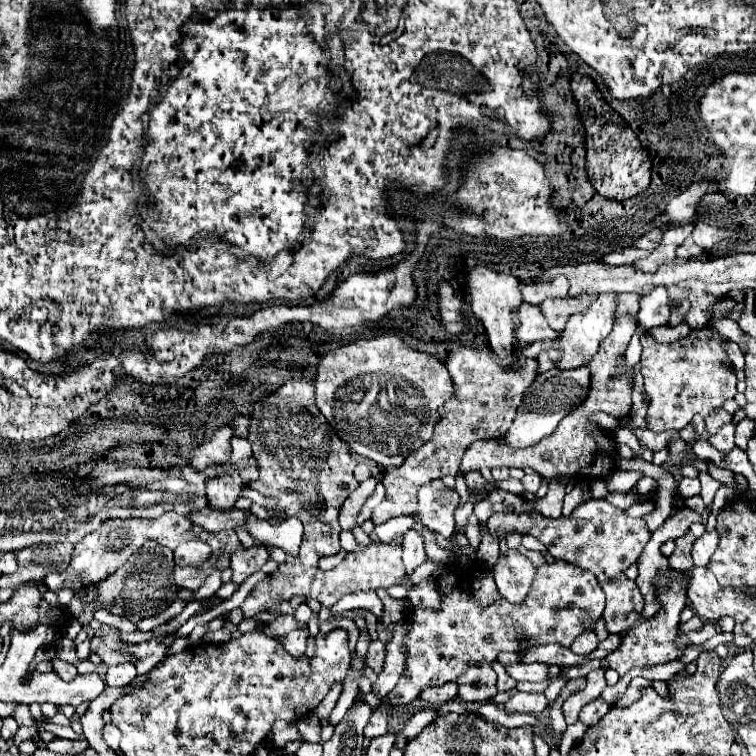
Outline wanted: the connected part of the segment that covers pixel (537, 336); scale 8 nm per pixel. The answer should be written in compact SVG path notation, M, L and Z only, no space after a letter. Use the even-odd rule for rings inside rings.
M522 303L522 307L518 309L518 317L520 317L520 327L516 329L516 337L518 337L520 345L530 345L536 341L546 341L546 339L558 337L558 333L554 329L550 329L550 325L538 305Z

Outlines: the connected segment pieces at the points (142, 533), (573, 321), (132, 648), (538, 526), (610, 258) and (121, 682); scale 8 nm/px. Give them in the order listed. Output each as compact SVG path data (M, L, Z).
M170 511L168 515L162 515L162 517L158 517L158 519L109 519L105 521L98 530L94 531L94 533L86 535L80 543L74 545L72 561L70 561L70 567L68 567L66 571L62 571L60 575L48 575L48 577L44 579L44 583L46 583L46 587L48 587L50 591L58 591L58 589L64 589L64 587L68 587L68 589L78 589L78 587L88 585L88 583L104 581L110 573L114 573L118 567L124 565L126 557L130 557L130 555L134 555L134 553L140 553L140 551L144 549L144 545L140 545L140 547L134 549L132 543L142 543L142 541L150 541L150 539L158 541L160 545L164 545L164 547L168 547L168 549L172 551L174 551L182 541L190 541L190 539L192 539L192 541L206 541L206 543L210 543L210 545L212 545L212 553L214 553L218 547L222 547L222 553L220 553L218 561L216 561L210 569L206 569L204 573L202 573L198 567L174 567L174 581L176 581L176 585L178 585L178 587L192 589L192 591L198 589L212 571L224 571L224 569L228 569L228 567L230 567L230 555L232 555L232 551L236 551L236 549L242 545L234 533L230 533L230 535L226 535L226 537L224 537L224 535L210 535L202 525L196 525L196 523L188 521L186 517L174 513L174 511Z
M602 293L600 299L596 299L584 313L572 315L560 335L560 343L556 351L562 353L562 357L556 361L556 369L576 369L588 365L590 357L598 353L598 345L602 339L612 331L612 315L616 311L616 293Z
M166 635L160 639L160 645L156 645L156 641L148 641L148 643L138 643L138 645L128 645L128 647L122 647L122 651L126 653L134 653L138 657L138 663L136 663L136 669L138 673L148 673L154 665L158 665L162 659L164 659L164 653L166 649L170 647L172 635Z
M590 499L574 509L570 517L542 517L540 513L492 513L488 519L488 529L496 541L500 537L506 537L510 533L520 535L532 535L540 543L546 545L548 553L554 559L570 561L578 567L584 567L592 571L606 593L606 609L604 609L604 621L610 633L624 635L630 631L636 623L642 621L642 609L644 609L644 597L638 589L638 585L624 575L624 569L628 569L632 563L638 561L644 545L650 541L650 531L644 523L644 519L632 519L622 509L610 505L608 501Z
M622 247L622 249L616 249L616 251L608 253L608 255L604 255L602 261L608 263L608 265L632 265L634 261L638 261L642 257L648 257L648 255L650 255L650 251L646 251L646 249Z
M122 663L122 665L116 665L116 667L108 667L106 683L108 683L110 687L124 687L124 685L128 685L134 677L136 677L134 665L132 665L132 663Z

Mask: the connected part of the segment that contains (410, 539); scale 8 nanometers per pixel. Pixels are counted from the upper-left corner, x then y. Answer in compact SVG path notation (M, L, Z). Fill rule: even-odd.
M406 531L404 533L404 567L406 573L412 573L414 569L420 566L420 563L426 561L424 553L424 541L416 531Z

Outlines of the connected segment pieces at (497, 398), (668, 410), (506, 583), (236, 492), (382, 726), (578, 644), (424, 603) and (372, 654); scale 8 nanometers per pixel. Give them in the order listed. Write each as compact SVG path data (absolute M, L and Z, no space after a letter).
M460 347L458 351L450 353L446 367L456 387L454 399L450 399L442 407L442 419L436 423L431 439L419 450L410 453L400 467L384 472L382 483L386 487L386 495L371 516L372 522L376 525L392 517L415 516L418 489L422 485L428 481L442 479L444 475L456 475L462 455L474 441L492 439L510 429L516 415L516 407L520 405L524 391L536 377L538 361L526 359L522 367L506 369L500 367L496 357L492 357L486 351L478 351L474 347Z
M709 326L691 330L689 334L669 345L656 343L650 335L642 335L642 377L648 395L646 421L654 433L682 429L694 415L706 419L736 393L736 369L726 355L728 337Z
M510 549L508 555L500 557L498 565L492 571L500 595L510 603L522 603L534 581L536 567L520 551Z
M248 467L244 471L228 473L222 477L212 477L206 481L206 495L212 509L230 511L236 501L242 497L242 489L246 489L252 481L258 479L258 469Z
M380 705L378 709L374 709L374 713L370 717L370 723L364 729L364 737L374 739L374 737L384 735L386 731L388 731L388 715L386 715L386 707Z
M586 629L586 633L580 633L574 643L570 645L570 649L578 655L588 655L590 651L594 651L598 645L598 639L596 639L596 633L594 629Z
M436 581L418 583L418 589L410 591L410 603L412 603L412 607L438 609L440 593L438 593L438 587L436 587Z
M372 641L370 643L370 649L368 649L368 665L376 671L376 673L382 673L382 665L384 665L384 655L386 653L386 645L382 641Z

